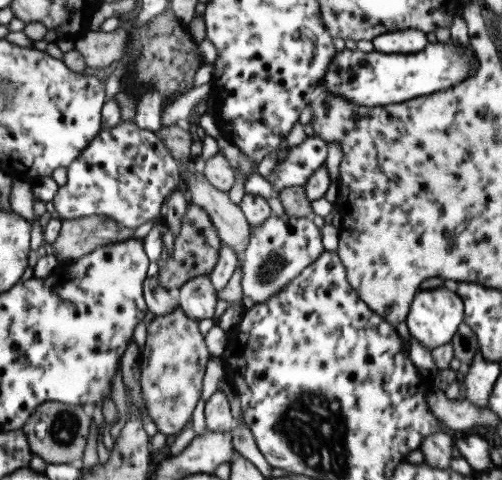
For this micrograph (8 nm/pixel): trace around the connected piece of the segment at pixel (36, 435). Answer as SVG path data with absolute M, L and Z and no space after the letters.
M46 401L35 408L22 431L32 453L44 459L47 464L70 464L83 459L92 420L83 410L83 406Z

